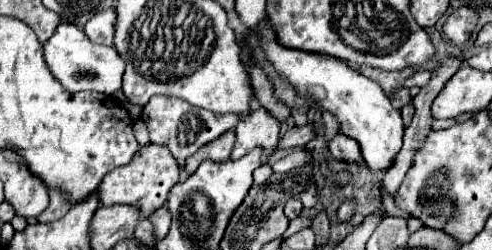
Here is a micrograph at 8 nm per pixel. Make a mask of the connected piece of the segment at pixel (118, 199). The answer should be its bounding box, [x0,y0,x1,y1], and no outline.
[99,143,179,215]

